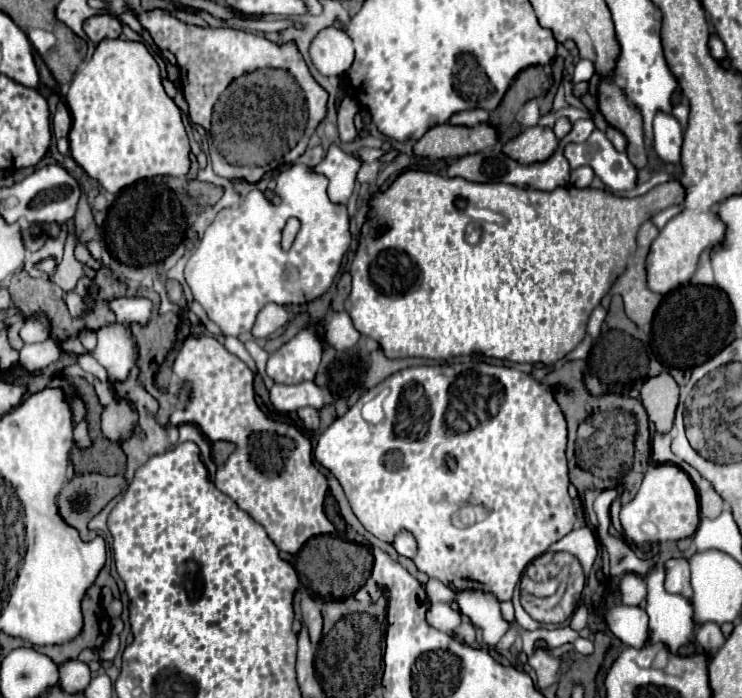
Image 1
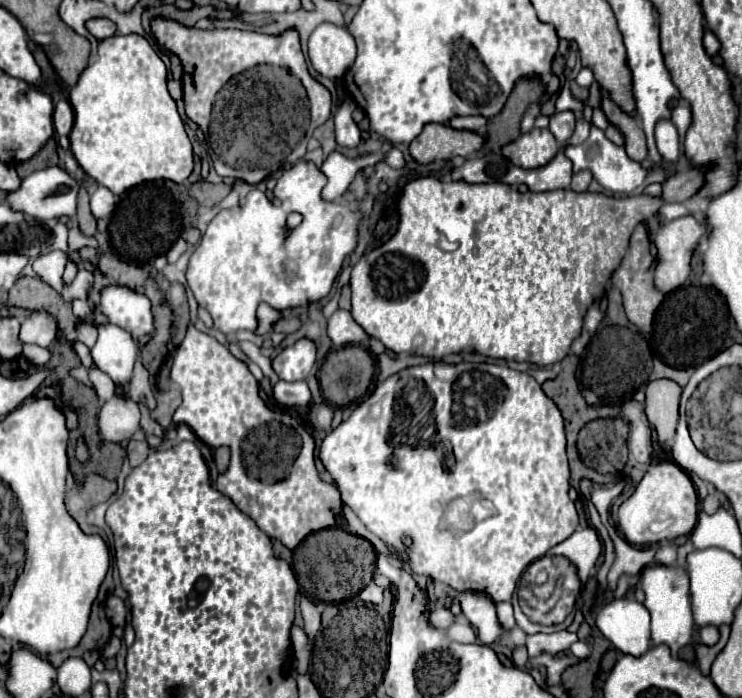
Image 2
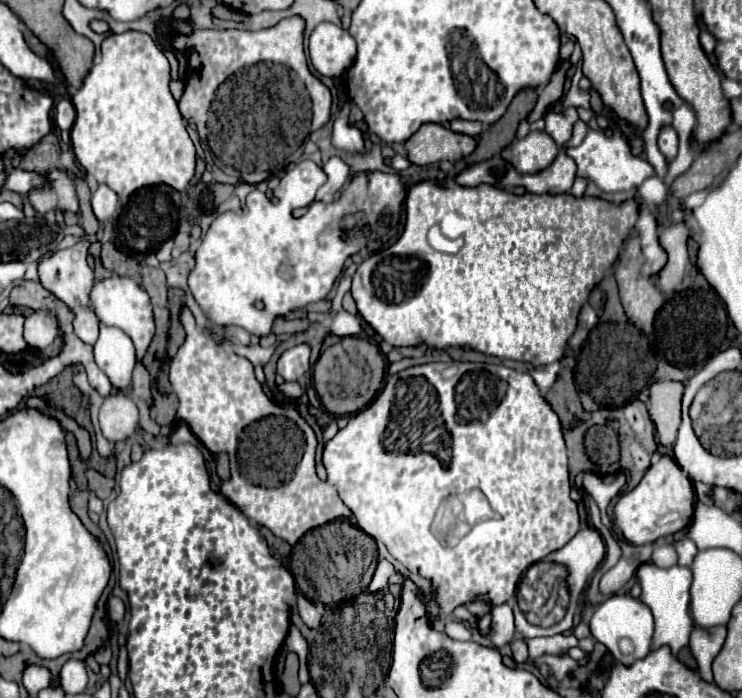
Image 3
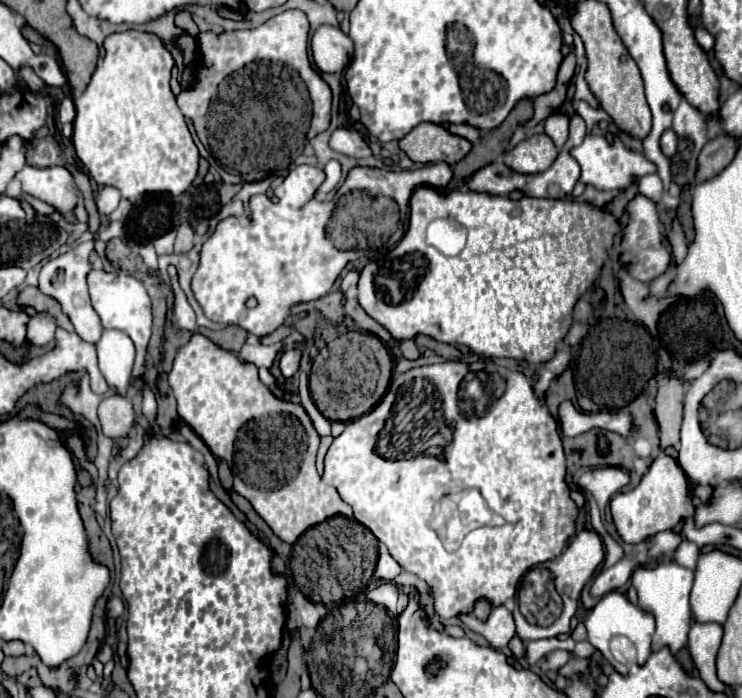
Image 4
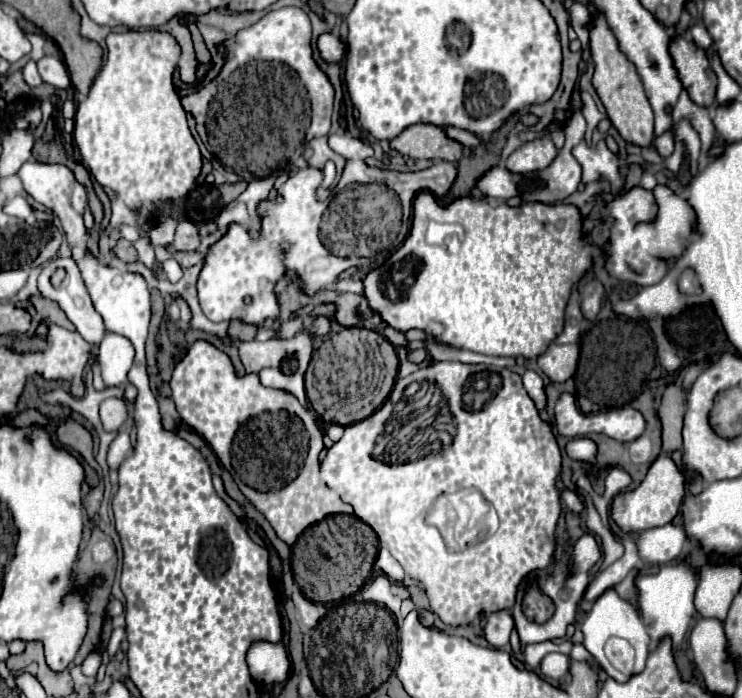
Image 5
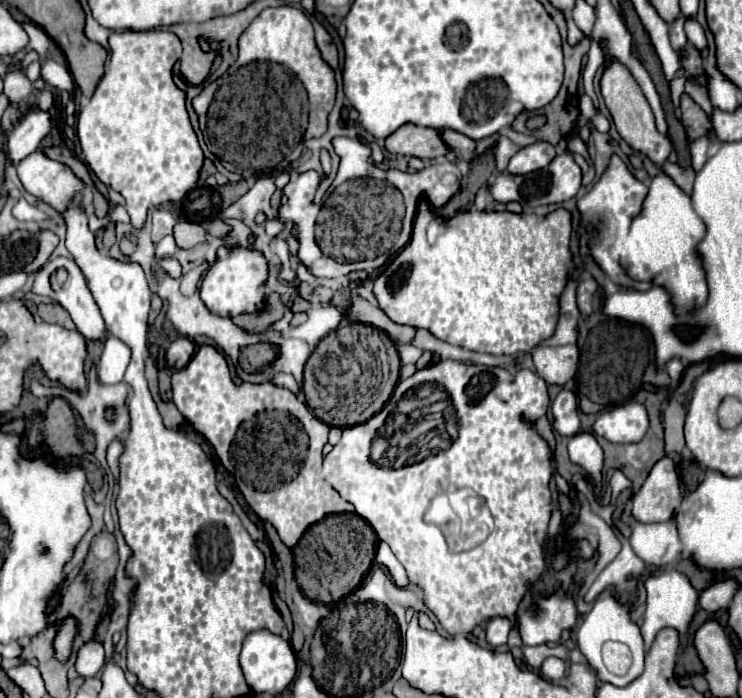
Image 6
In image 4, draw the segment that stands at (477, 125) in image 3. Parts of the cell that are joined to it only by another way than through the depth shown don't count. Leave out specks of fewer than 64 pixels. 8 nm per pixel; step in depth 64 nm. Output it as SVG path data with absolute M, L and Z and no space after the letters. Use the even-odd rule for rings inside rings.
M450 124L448 130L452 134L456 134L456 136L462 136L462 138L470 140L470 142L476 142L480 138L480 130L474 128L474 126L470 126L470 124Z

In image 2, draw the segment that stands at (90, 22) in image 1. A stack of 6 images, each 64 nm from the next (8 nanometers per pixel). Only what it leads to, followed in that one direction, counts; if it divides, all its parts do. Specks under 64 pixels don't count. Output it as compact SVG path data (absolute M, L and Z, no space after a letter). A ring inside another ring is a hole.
M92 18L92 20L86 22L86 28L98 40L104 40L104 38L116 34L116 24L108 18Z

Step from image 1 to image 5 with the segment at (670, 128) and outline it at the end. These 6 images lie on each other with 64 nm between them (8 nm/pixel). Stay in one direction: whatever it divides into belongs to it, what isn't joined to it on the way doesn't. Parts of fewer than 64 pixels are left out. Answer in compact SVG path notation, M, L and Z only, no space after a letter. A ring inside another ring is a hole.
M669 130L661 136L654 138L654 146L662 158L668 158L675 148L674 133Z

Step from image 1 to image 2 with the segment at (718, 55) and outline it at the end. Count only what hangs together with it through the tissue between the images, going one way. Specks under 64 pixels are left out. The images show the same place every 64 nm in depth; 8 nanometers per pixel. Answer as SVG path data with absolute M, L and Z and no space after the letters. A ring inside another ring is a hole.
M706 30L706 34L704 34L704 48L710 56L716 56L720 52L720 42L718 42L716 34L710 30Z

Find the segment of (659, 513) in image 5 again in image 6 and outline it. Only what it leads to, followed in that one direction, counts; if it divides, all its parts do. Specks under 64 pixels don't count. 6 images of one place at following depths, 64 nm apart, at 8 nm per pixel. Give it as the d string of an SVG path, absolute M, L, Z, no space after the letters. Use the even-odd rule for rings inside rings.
M664 456L654 464L630 502L634 520L642 524L668 522L674 516L676 506L682 502L682 488L672 458Z

